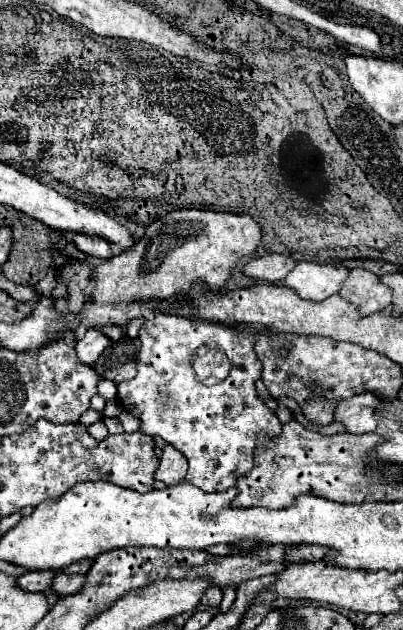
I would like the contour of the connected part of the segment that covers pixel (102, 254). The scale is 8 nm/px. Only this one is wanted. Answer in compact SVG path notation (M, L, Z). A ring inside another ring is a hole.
M76 233L74 235L74 245L80 251L84 251L86 255L92 255L92 257L98 257L98 259L110 259L110 257L114 257L114 251L110 249L110 243L100 239L100 237L88 237L88 235Z

